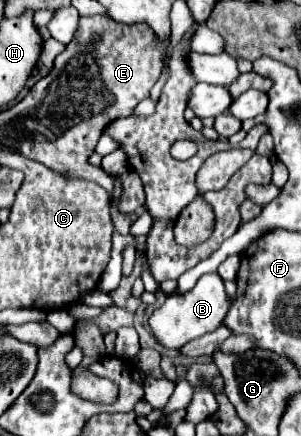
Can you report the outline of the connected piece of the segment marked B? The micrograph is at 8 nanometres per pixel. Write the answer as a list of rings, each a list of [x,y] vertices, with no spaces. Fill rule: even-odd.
[[[211,273],[211,275],[203,275],[191,291],[171,295],[171,299],[167,299],[151,315],[149,325],[163,347],[181,349],[185,343],[197,339],[199,335],[205,335],[207,331],[215,331],[215,327],[223,323],[231,305],[233,305],[233,299],[227,295],[221,277],[217,273]]]

